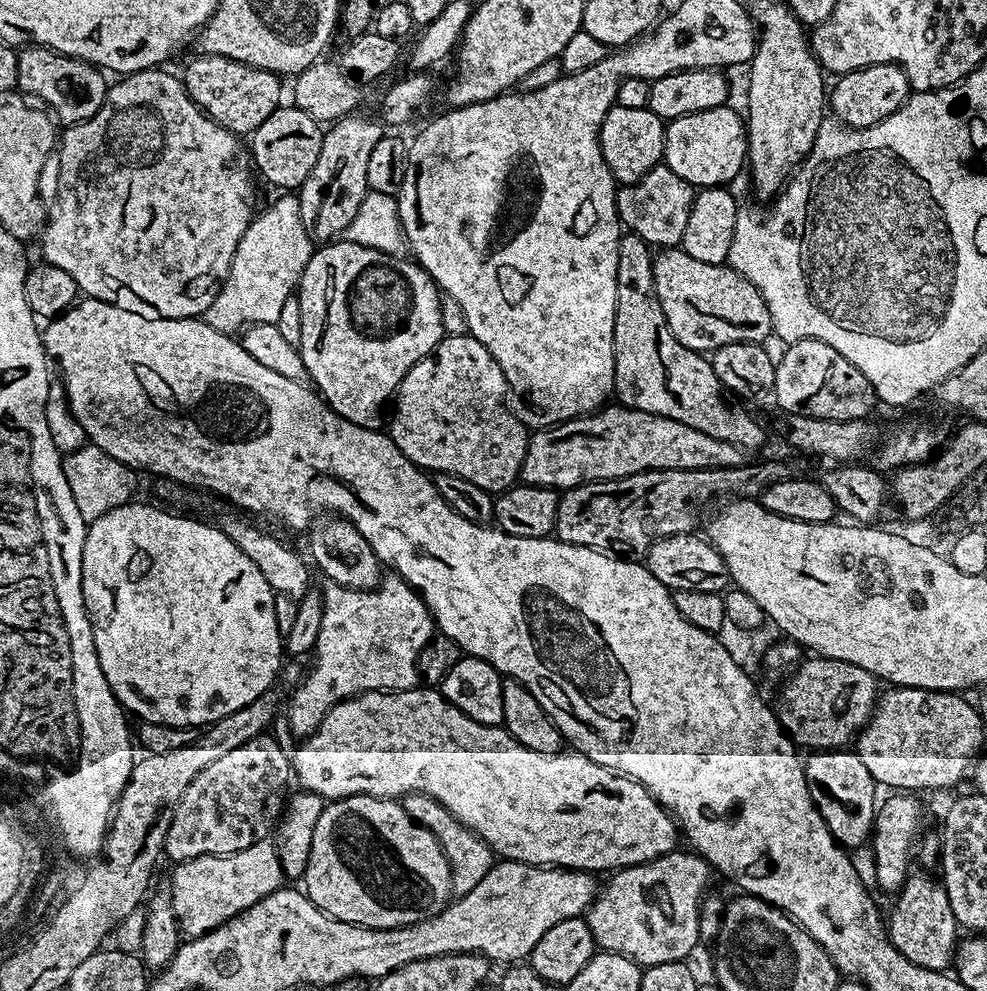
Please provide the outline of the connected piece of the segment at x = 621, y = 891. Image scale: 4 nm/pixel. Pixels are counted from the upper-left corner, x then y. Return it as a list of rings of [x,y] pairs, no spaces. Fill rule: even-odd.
[[[680,851],[611,873],[612,881],[599,889],[586,913],[597,949],[622,954],[641,966],[689,959],[687,956],[701,943],[699,912],[701,900],[710,888],[710,865],[695,851]]]

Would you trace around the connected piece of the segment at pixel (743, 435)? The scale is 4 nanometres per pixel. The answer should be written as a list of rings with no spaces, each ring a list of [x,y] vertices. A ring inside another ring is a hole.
[[[631,234],[621,235],[618,250],[618,274],[616,275],[616,321],[614,322],[614,396],[623,407],[642,410],[646,414],[669,416],[686,426],[694,426],[694,430],[702,430],[702,434],[710,434],[710,438],[720,438],[722,442],[733,443],[744,448],[749,454],[764,444],[764,428],[754,420],[750,413],[739,412],[736,408],[728,408],[724,401],[720,379],[714,374],[711,359],[701,353],[690,350],[679,344],[672,337],[666,326],[666,318],[662,314],[662,306],[656,301],[652,291],[652,257],[649,245]]]

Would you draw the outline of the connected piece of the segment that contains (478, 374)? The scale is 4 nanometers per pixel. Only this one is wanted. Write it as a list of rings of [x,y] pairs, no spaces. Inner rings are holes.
[[[465,334],[463,336],[445,335],[440,344],[433,350],[431,356],[422,358],[415,366],[410,369],[402,378],[399,388],[396,389],[394,397],[394,405],[396,409],[392,412],[392,428],[390,427],[390,435],[392,440],[398,446],[398,450],[402,450],[402,454],[406,454],[406,458],[410,458],[410,462],[414,462],[417,468],[427,470],[429,473],[435,474],[445,472],[446,474],[454,474],[458,478],[466,478],[466,482],[474,482],[474,486],[482,486],[482,490],[499,494],[512,487],[517,483],[520,475],[520,467],[526,458],[526,450],[528,449],[529,429],[520,423],[515,411],[511,407],[504,405],[504,396],[509,395],[508,384],[504,381],[502,370],[498,366],[498,362],[494,362],[494,358],[490,354],[490,350],[486,350],[486,346],[482,346],[482,342],[478,342],[472,335]]]

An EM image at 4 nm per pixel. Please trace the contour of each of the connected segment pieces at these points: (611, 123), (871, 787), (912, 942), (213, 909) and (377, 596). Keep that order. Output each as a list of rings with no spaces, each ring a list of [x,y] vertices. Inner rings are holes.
[[[615,103],[602,118],[600,127],[600,149],[606,166],[617,185],[638,182],[664,158],[665,121],[658,118],[649,108],[630,110],[630,106]]]
[[[816,750],[809,756],[812,757],[803,761],[808,793],[811,800],[815,802],[816,809],[822,814],[827,829],[830,830],[833,838],[839,841],[841,847],[853,850],[863,845],[871,835],[878,807],[878,799],[876,800],[878,785],[873,776],[866,766],[862,766],[862,758],[858,758],[854,750]]]
[[[909,875],[899,892],[895,893],[893,900],[896,901],[892,904],[892,913],[887,913],[886,927],[890,942],[907,960],[914,962],[914,966],[926,966],[926,970],[942,972],[953,963],[958,925],[943,883],[933,876]]]
[[[271,839],[254,842],[254,846],[246,846],[246,850],[238,850],[225,856],[199,856],[193,860],[182,860],[175,865],[172,872],[172,893],[174,918],[177,920],[179,931],[185,937],[201,936],[214,930],[219,924],[225,924],[240,912],[245,912],[262,898],[279,890],[285,883],[286,877],[282,870],[282,862],[278,860],[278,850]]]
[[[385,575],[371,592],[355,592],[352,588],[343,588],[341,584],[331,582],[325,585],[322,588],[322,626],[318,630],[318,642],[311,657],[312,669],[309,672],[307,669],[306,675],[295,685],[296,693],[288,704],[288,728],[296,738],[311,736],[328,711],[351,696],[362,692],[404,692],[407,688],[417,687],[419,655],[434,635],[428,607],[401,576]]]

